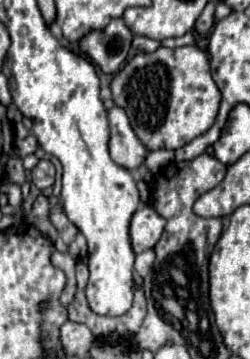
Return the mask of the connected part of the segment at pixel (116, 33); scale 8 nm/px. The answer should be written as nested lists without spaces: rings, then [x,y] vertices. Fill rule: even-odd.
[[[114,18],[104,30],[88,32],[78,42],[78,48],[94,64],[98,64],[104,74],[116,74],[128,58],[132,40],[134,34],[132,30],[128,30],[128,26],[124,26],[124,20]]]

